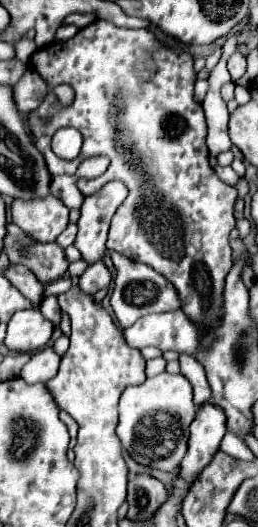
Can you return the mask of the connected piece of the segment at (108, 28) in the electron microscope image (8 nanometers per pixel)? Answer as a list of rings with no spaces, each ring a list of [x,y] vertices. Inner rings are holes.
[[[99,19],[79,29],[73,39],[53,41],[37,49],[29,61],[29,67],[37,71],[49,87],[41,107],[37,107],[27,117],[31,137],[35,147],[45,157],[49,173],[73,175],[83,159],[93,155],[109,157],[111,163],[103,175],[91,181],[77,181],[77,187],[85,197],[97,193],[109,181],[121,181],[129,189],[127,199],[111,219],[107,249],[117,251],[133,261],[147,263],[163,273],[163,277],[179,289],[183,311],[203,327],[203,345],[209,345],[209,333],[217,327],[221,317],[221,289],[231,269],[229,233],[235,227],[233,205],[237,199],[237,189],[223,183],[209,165],[209,149],[205,145],[205,115],[201,103],[195,101],[197,73],[193,69],[193,55],[179,47],[173,49],[163,45],[149,29],[125,29],[113,25],[111,21]],[[61,83],[69,83],[75,89],[75,101],[65,109],[59,107],[59,101],[53,93],[53,89]],[[63,127],[75,127],[83,135],[81,155],[73,161],[61,161],[51,151],[51,137]]]

